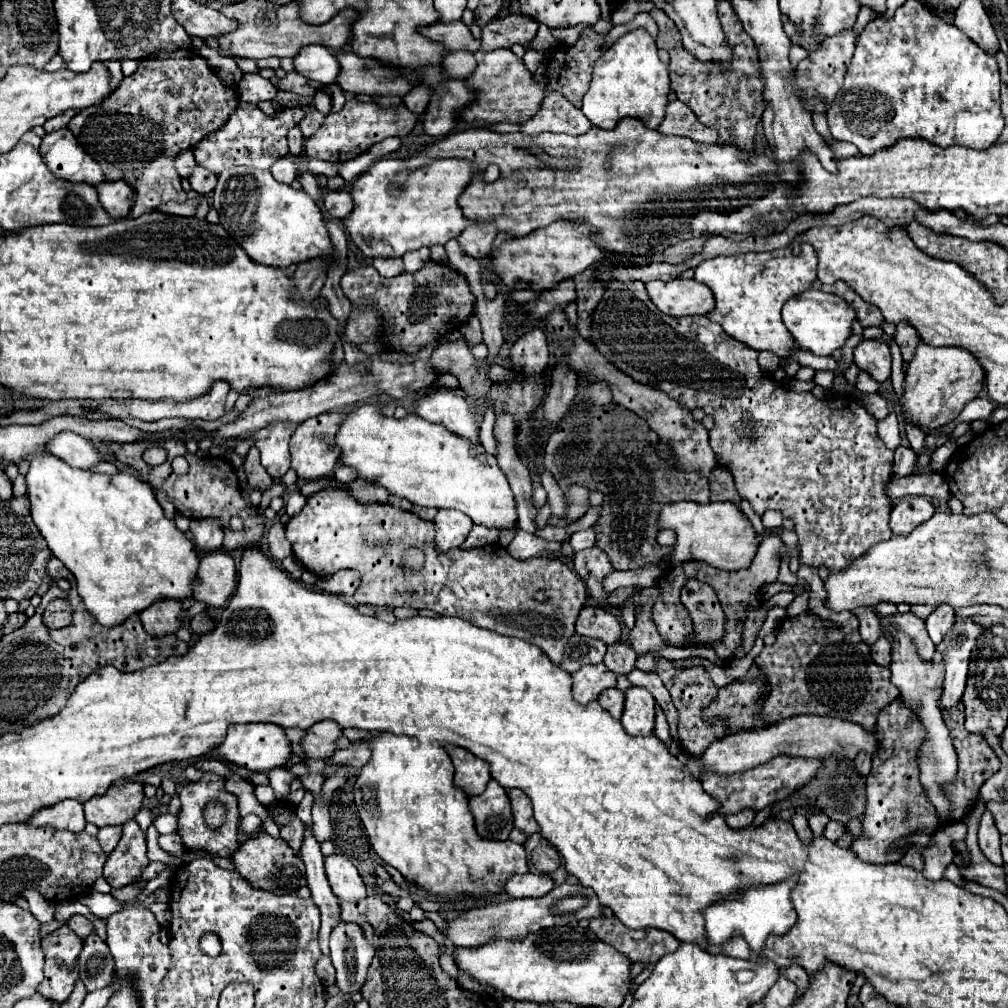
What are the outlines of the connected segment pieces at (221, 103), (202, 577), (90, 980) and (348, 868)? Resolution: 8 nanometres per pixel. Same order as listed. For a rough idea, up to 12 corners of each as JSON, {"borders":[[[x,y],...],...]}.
{"borders":[[[152,54],[68,124],[138,218],[238,106],[202,56]],[[226,550],[202,556],[194,598],[220,608],[236,588]],[[98,934],[84,940],[78,960],[88,992],[106,988],[114,960]],[[326,856],[326,876],[338,898],[360,902],[366,886],[346,856]]]}

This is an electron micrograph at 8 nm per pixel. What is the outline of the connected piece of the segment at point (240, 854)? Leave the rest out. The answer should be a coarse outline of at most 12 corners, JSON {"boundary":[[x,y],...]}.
{"boundary":[[266,832],[234,852],[234,870],[254,888],[292,894],[304,862]]}

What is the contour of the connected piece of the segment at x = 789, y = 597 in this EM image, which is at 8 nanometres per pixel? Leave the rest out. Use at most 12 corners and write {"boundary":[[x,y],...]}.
{"boundary":[[793,591],[780,592],[765,601],[765,607],[787,607],[796,597]]}

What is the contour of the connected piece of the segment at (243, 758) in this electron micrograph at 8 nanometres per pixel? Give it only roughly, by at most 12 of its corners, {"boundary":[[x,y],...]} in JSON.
{"boundary":[[232,724],[218,756],[268,772],[292,744],[274,724]]}

